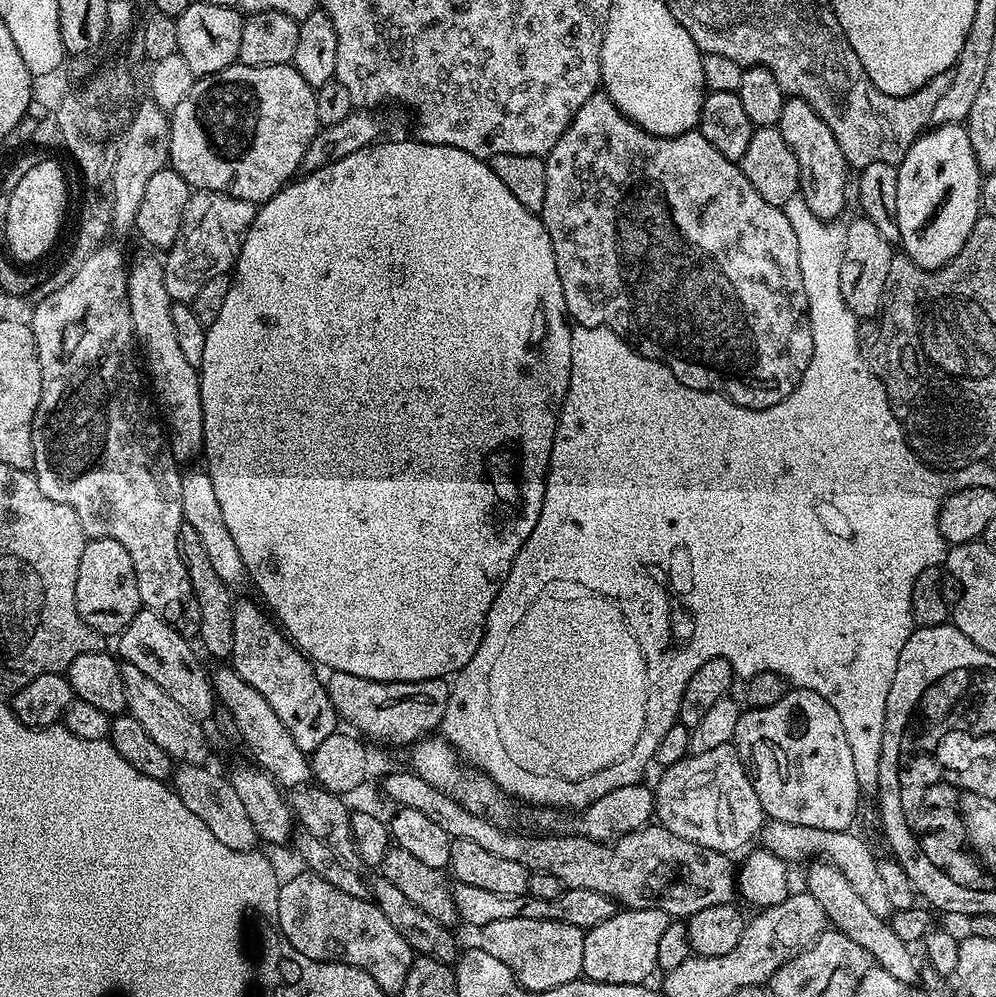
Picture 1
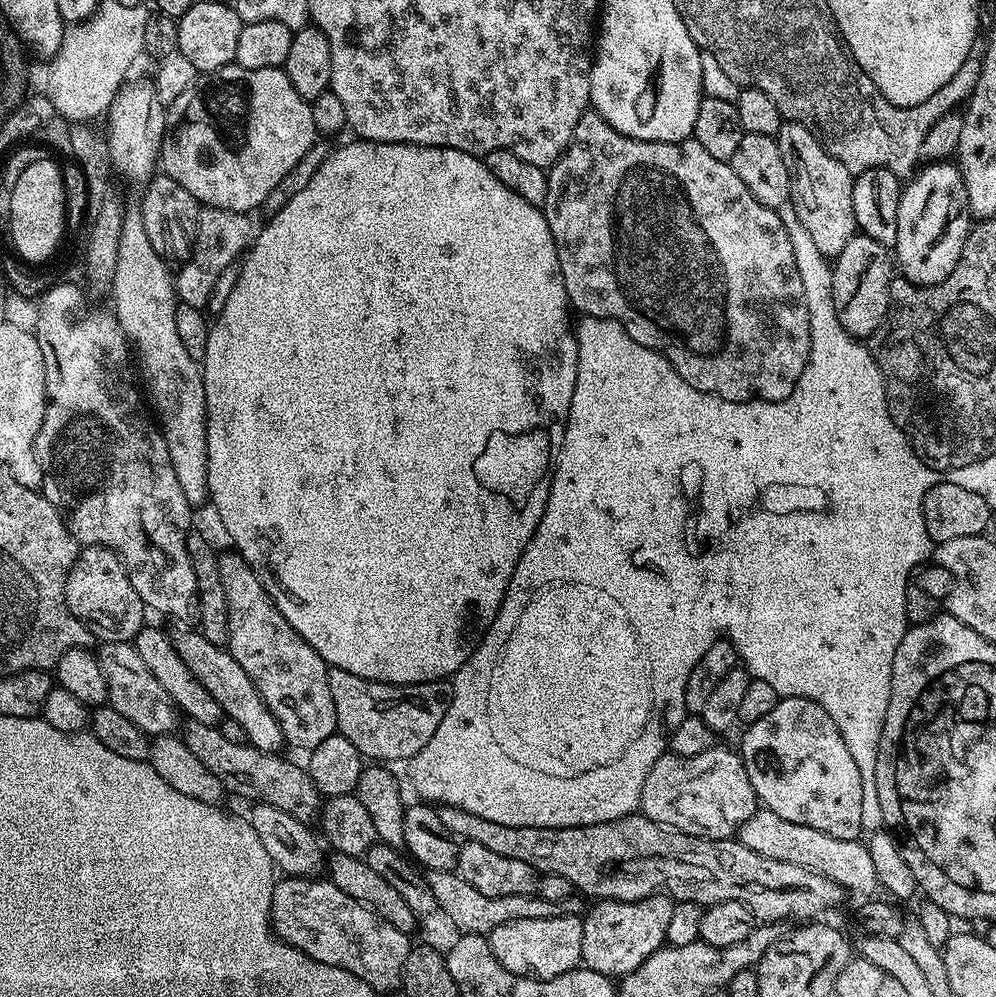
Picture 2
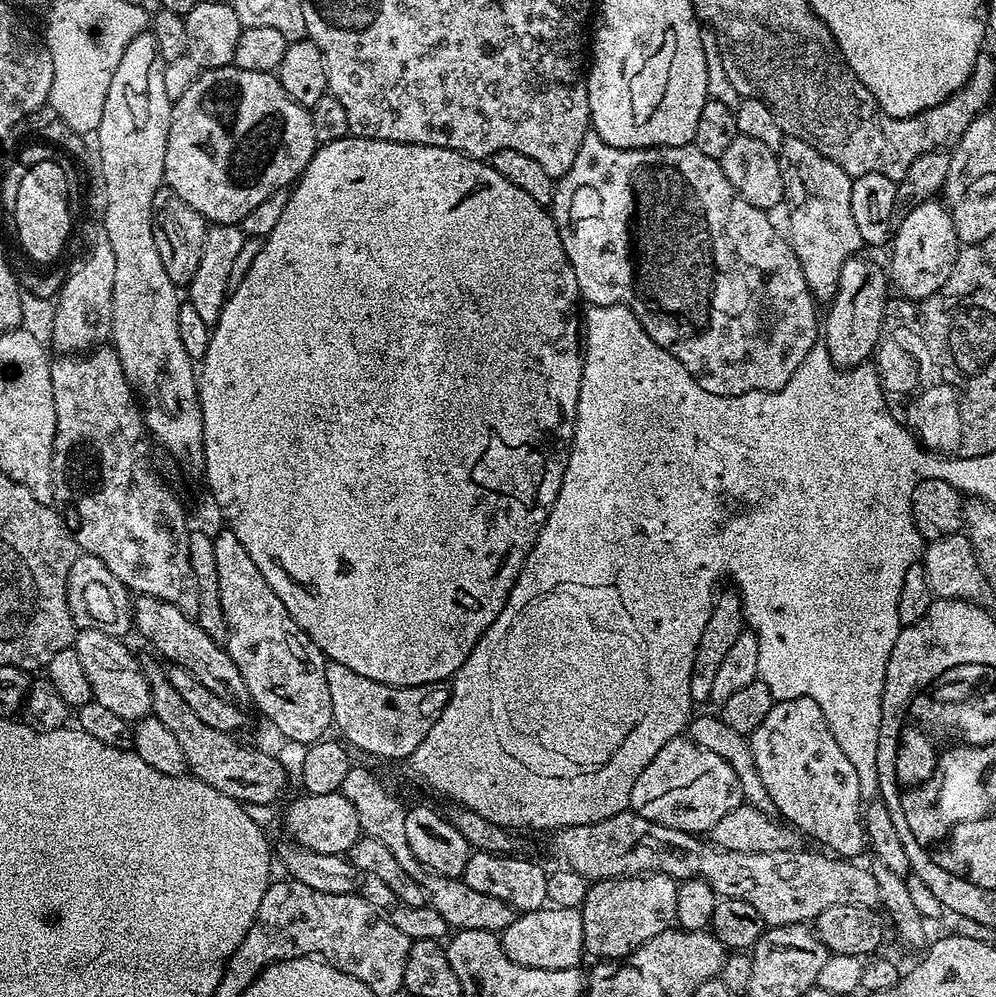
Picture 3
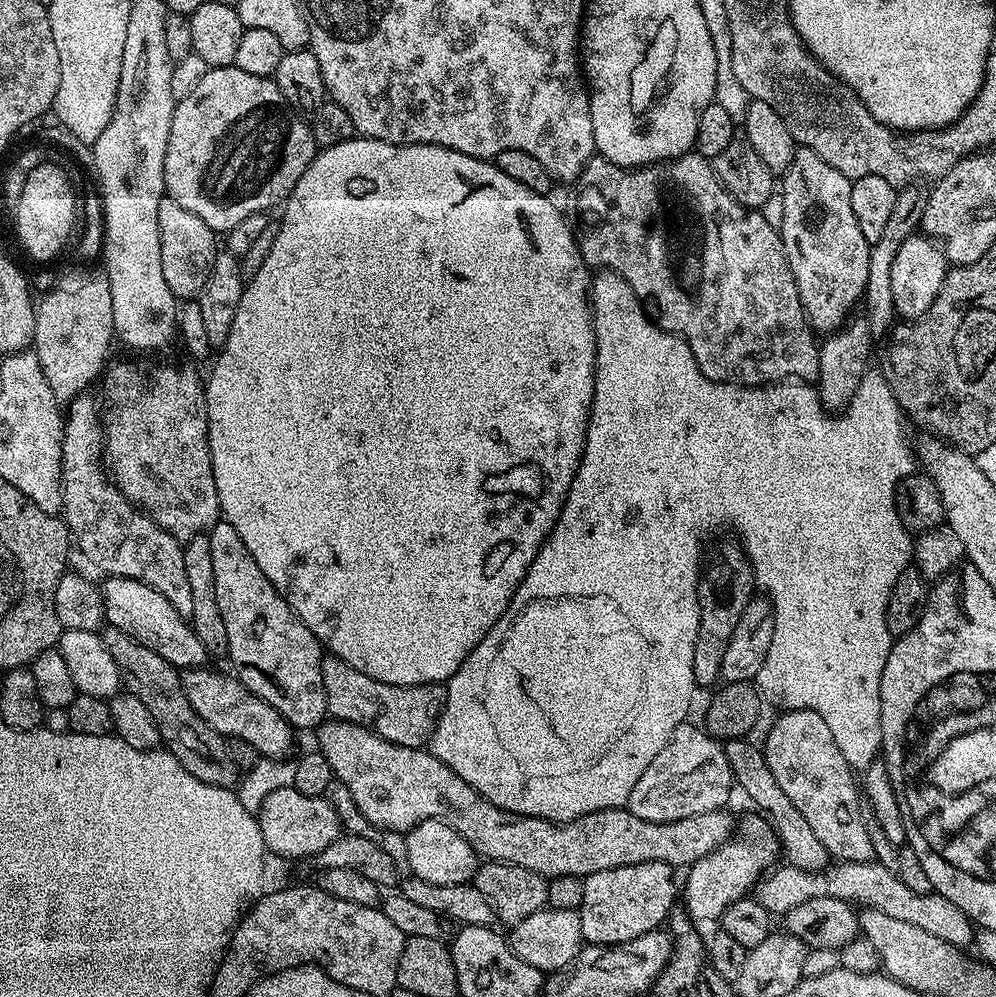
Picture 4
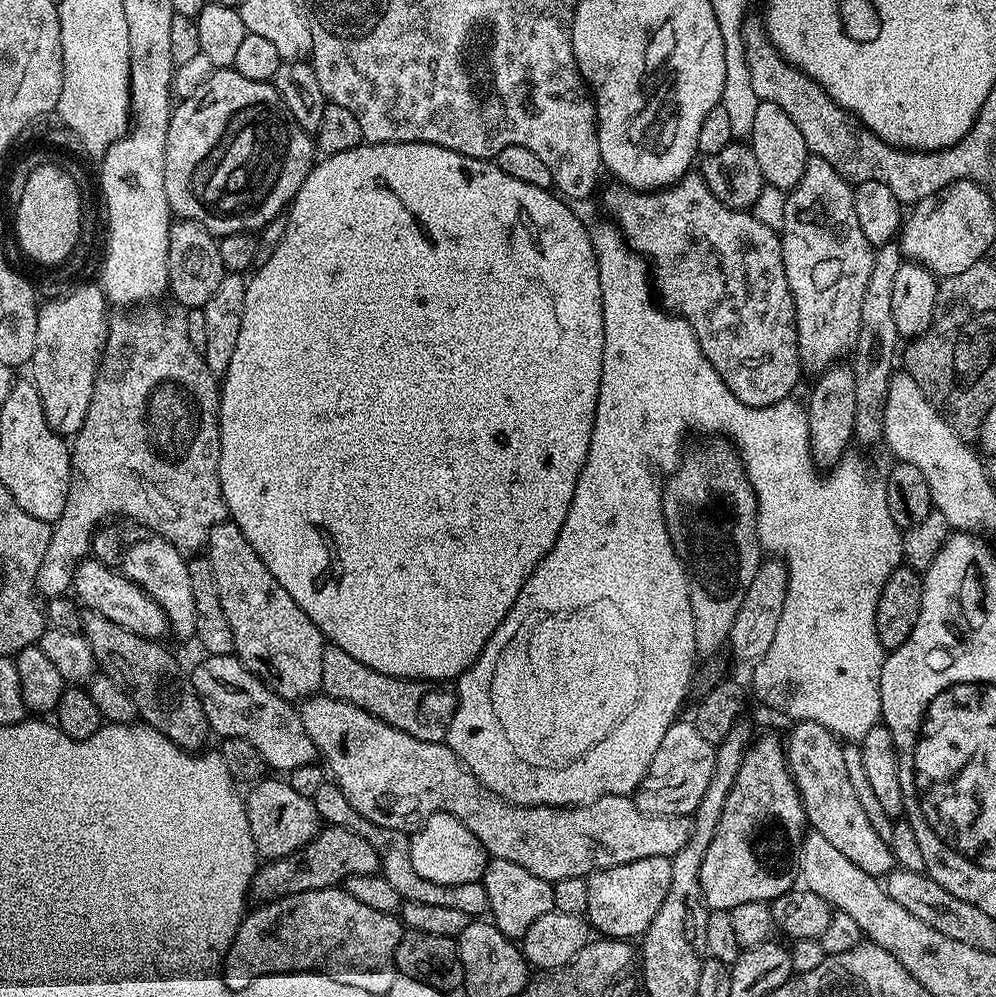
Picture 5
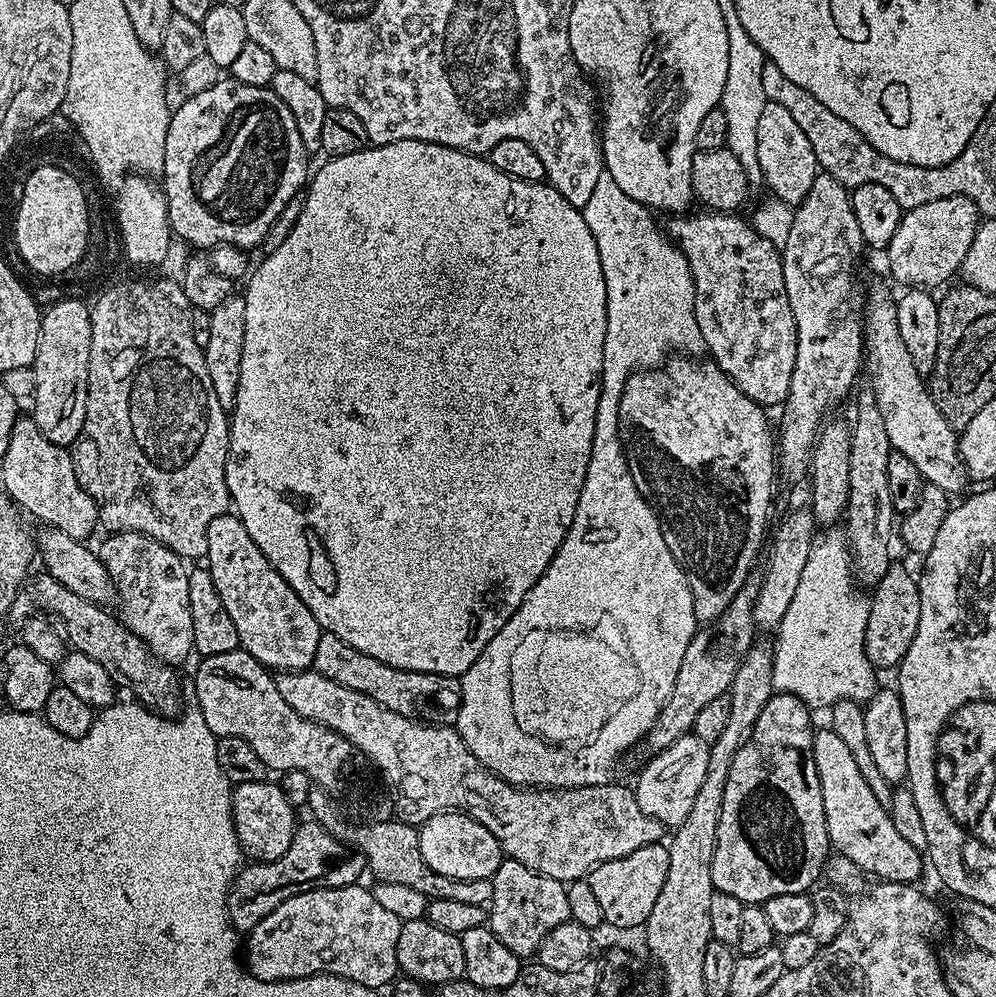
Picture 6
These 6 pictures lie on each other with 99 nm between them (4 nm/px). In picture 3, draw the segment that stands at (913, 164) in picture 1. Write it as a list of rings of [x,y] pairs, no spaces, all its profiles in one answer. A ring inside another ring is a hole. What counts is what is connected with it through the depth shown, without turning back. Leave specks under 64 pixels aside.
[[[933,198],[914,206],[914,210],[903,213],[894,228],[894,235],[890,241],[892,248],[892,268],[890,267],[890,280],[901,297],[906,300],[921,300],[938,291],[950,278],[950,270],[954,270],[956,255],[961,250],[960,239],[956,236],[952,216],[947,207],[939,199]]]

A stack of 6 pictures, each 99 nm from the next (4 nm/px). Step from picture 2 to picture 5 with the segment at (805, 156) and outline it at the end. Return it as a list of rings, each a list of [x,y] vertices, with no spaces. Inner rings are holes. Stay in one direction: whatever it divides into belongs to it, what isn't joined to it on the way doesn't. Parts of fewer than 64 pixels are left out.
[[[809,155],[802,178],[785,198],[785,222],[779,231],[782,258],[796,307],[800,362],[814,374],[821,374],[833,364],[841,363],[855,349],[858,330],[862,326],[862,298],[874,266],[874,249],[866,234],[862,234],[862,226],[858,226],[852,189],[853,185],[844,180],[826,158]]]

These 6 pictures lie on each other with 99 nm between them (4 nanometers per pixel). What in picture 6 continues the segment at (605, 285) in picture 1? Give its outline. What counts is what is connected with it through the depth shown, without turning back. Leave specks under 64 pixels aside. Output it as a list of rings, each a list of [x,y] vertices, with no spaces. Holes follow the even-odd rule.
[[[700,210],[697,216],[693,214],[676,214],[671,217],[672,220],[666,224],[666,231],[676,247],[682,250],[686,262],[690,266],[690,274],[694,282],[696,297],[694,298],[694,314],[698,322],[700,339],[703,347],[708,347],[711,359],[718,365],[725,374],[734,381],[738,390],[746,394],[754,402],[762,406],[768,404],[783,405],[784,399],[790,394],[790,378],[794,378],[794,358],[798,358],[798,342],[796,341],[796,323],[794,322],[794,310],[790,310],[790,298],[786,298],[786,278],[784,277],[784,261],[778,248],[762,238],[761,234],[755,232],[751,223],[747,219],[739,220],[739,215],[726,212],[714,212],[711,210]]]

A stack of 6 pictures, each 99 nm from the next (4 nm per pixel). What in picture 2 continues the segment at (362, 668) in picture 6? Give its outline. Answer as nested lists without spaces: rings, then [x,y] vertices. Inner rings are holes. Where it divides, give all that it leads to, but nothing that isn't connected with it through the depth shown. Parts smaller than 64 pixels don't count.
[[[329,667],[330,698],[334,698],[336,732],[357,747],[362,757],[372,762],[411,760],[438,730],[438,722],[448,709],[450,688],[447,683],[432,680],[428,684],[383,684],[365,676]]]

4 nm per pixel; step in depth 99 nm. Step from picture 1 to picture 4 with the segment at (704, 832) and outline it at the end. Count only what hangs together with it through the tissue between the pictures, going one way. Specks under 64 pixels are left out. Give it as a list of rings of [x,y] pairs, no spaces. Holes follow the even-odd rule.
[[[685,722],[670,734],[666,746],[658,750],[658,758],[646,766],[646,774],[630,790],[626,807],[646,822],[678,822],[682,818],[694,818],[694,814],[721,811],[732,788],[734,792],[730,762],[726,762],[721,741],[708,735],[703,727],[695,728],[692,722]]]

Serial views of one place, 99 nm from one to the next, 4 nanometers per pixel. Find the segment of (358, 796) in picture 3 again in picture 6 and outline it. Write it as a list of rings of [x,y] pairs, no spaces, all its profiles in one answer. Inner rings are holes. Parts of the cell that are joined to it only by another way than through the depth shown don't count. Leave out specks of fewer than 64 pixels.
[[[315,786],[309,790],[306,808],[312,811],[311,819],[315,823],[321,824],[332,837],[345,845],[353,844],[356,847],[353,849],[363,856],[367,871],[373,872],[377,881],[410,886],[411,890],[416,890],[419,894],[426,896],[428,900],[451,898],[457,902],[487,905],[492,899],[491,880],[446,878],[442,874],[430,870],[430,866],[426,866],[426,860],[422,858],[420,833],[411,824],[404,824],[395,818],[380,820],[377,824],[344,824],[344,816],[340,813],[341,805],[334,799],[332,793]]]

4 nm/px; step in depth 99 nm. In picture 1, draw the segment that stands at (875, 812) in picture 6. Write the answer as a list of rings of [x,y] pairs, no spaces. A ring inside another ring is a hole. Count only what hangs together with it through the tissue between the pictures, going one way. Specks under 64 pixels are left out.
[[[792,688],[779,702],[774,702],[774,706],[741,711],[734,730],[734,747],[748,769],[754,794],[758,794],[758,802],[762,802],[768,820],[790,822],[794,826],[814,826],[814,830],[847,832],[853,827],[862,799],[858,774],[854,771],[854,754],[850,754],[850,742],[846,742],[846,730],[842,730],[838,710],[834,710],[822,694]]]

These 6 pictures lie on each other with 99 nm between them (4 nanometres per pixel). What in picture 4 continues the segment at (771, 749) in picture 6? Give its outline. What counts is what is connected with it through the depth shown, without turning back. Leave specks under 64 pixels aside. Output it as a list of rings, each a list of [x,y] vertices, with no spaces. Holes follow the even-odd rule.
[[[751,815],[743,818],[741,828],[739,825],[721,848],[698,858],[687,869],[688,877],[682,880],[682,904],[693,921],[719,921],[726,906],[745,899],[757,877],[777,863],[782,852],[780,839],[763,816]]]

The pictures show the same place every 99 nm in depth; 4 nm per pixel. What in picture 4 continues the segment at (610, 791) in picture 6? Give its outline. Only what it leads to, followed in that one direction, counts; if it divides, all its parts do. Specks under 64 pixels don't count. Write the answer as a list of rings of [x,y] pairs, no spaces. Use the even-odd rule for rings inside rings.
[[[335,718],[325,719],[315,729],[318,751],[323,754],[332,768],[332,775],[339,783],[350,790],[354,802],[368,821],[377,828],[387,828],[401,834],[407,833],[420,820],[445,820],[476,852],[477,857],[488,862],[511,862],[538,875],[585,877],[598,870],[610,870],[623,864],[637,864],[651,860],[664,860],[673,866],[690,866],[698,858],[710,854],[715,848],[721,848],[734,831],[732,816],[728,810],[694,814],[694,818],[682,818],[678,822],[655,824],[638,818],[627,807],[607,808],[594,814],[586,814],[570,824],[552,824],[542,818],[519,816],[513,812],[503,812],[486,798],[482,798],[469,784],[462,782],[446,762],[442,762],[430,750],[398,746],[382,738],[370,728],[361,724],[351,724]]]

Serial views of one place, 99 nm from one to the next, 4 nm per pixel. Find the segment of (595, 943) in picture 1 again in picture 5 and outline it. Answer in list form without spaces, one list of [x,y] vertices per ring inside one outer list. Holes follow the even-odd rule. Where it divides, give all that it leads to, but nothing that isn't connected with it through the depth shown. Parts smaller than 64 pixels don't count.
[[[666,856],[638,858],[618,866],[610,866],[587,877],[590,902],[586,919],[601,937],[631,941],[632,936],[643,937],[645,930],[654,922],[654,914],[666,902],[666,890],[670,890],[672,861]]]

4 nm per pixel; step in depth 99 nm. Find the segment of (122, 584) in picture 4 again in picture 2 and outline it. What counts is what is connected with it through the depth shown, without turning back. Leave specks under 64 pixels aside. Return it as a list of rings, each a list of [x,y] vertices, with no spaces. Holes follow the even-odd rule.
[[[199,630],[184,631],[188,632],[175,633],[172,636],[172,646],[182,658],[182,662],[186,662],[190,674],[194,674],[194,678],[198,678],[202,686],[210,690],[210,695],[214,698],[214,702],[218,702],[221,713],[227,719],[229,716],[240,727],[240,732],[244,735],[241,737],[247,743],[263,752],[279,753],[280,747],[285,747],[286,741],[278,726],[278,718],[270,714],[254,682],[250,682],[250,674],[246,674],[246,670],[238,666],[238,662],[228,653],[227,647],[214,646],[214,642],[210,642],[210,638],[206,638]]]

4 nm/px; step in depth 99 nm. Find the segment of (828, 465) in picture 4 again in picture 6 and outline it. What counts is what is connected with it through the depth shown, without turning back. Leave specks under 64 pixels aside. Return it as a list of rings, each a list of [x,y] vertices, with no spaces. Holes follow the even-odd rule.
[[[608,172],[598,174],[598,182],[594,186],[594,194],[590,194],[590,202],[582,209],[582,218],[586,226],[590,226],[590,234],[594,234],[594,242],[598,245],[598,258],[602,261],[602,278],[606,278],[606,342],[602,346],[602,374],[600,375],[600,397],[598,398],[598,414],[594,422],[594,442],[590,450],[590,466],[586,470],[586,482],[582,486],[582,494],[578,498],[578,510],[572,516],[572,525],[558,546],[558,554],[546,566],[542,578],[534,582],[534,586],[524,596],[522,606],[490,638],[486,650],[478,654],[474,666],[466,670],[460,681],[460,709],[454,725],[456,732],[466,742],[470,754],[478,758],[478,762],[489,768],[496,776],[501,776],[508,784],[518,788],[585,788],[607,784],[613,779],[612,767],[620,760],[620,755],[627,748],[639,745],[654,726],[658,714],[662,714],[662,706],[670,698],[674,690],[674,678],[678,678],[678,666],[682,666],[682,657],[686,655],[686,646],[690,646],[698,631],[698,621],[694,614],[694,602],[690,594],[688,576],[684,568],[670,554],[670,546],[666,546],[664,528],[660,524],[660,516],[642,498],[638,486],[634,486],[634,478],[628,469],[628,459],[624,456],[624,447],[618,434],[618,406],[622,398],[624,384],[628,377],[637,370],[652,370],[661,365],[669,355],[668,348],[677,348],[677,353],[692,352],[701,347],[700,331],[694,314],[694,282],[690,274],[690,266],[682,254],[682,250],[672,243],[667,231],[656,225],[657,217],[645,208],[630,194],[625,194],[610,178]],[[828,530],[824,537],[817,539],[815,543],[813,543],[812,549],[810,550],[810,558],[806,558],[806,570],[802,570],[802,578],[798,581],[798,590],[794,594],[794,599],[790,602],[790,610],[786,610],[786,614],[782,618],[782,622],[780,623],[780,627],[775,629],[774,637],[776,636],[776,644],[774,643],[774,647],[772,648],[772,687],[775,689],[777,693],[793,696],[795,700],[801,700],[804,704],[811,706],[813,709],[816,708],[824,708],[827,709],[829,706],[836,704],[839,700],[855,700],[857,702],[867,702],[870,697],[876,692],[878,687],[878,681],[876,681],[876,676],[878,676],[877,669],[873,668],[871,662],[866,658],[866,654],[864,653],[864,639],[866,638],[866,618],[870,618],[870,599],[867,595],[864,596],[862,593],[858,592],[856,589],[852,588],[852,584],[854,585],[854,577],[852,574],[852,569],[850,567],[850,557],[848,554],[848,542],[844,539],[843,531],[840,530]]]

